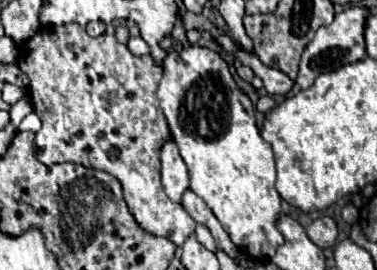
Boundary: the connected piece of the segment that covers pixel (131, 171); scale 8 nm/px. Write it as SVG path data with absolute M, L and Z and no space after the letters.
M78 23L42 27L24 43L18 67L30 77L28 95L34 103L36 115L42 119L42 129L34 139L36 159L44 165L66 161L80 163L114 175L124 189L124 201L138 225L146 233L166 237L176 247L182 247L182 243L194 233L196 221L186 213L186 209L182 209L182 205L174 205L160 185L160 149L164 145L164 137L166 141L172 139L156 97L162 67L154 65L150 55L132 55L126 45L118 43L116 37L108 33L102 35L102 41L82 41L82 27Z

